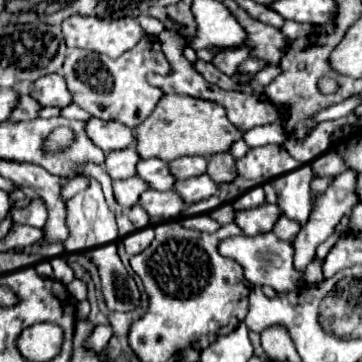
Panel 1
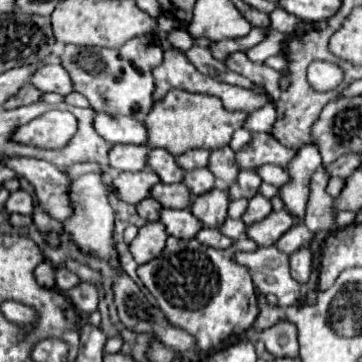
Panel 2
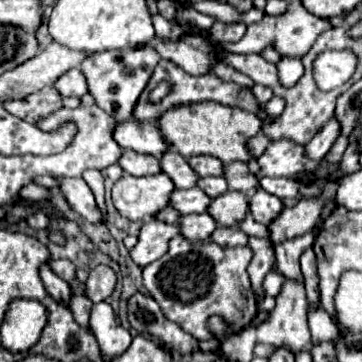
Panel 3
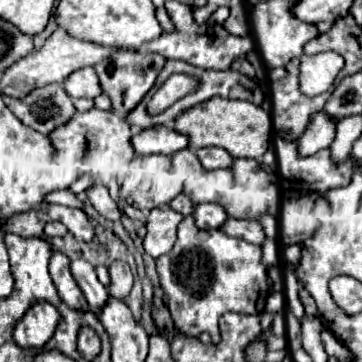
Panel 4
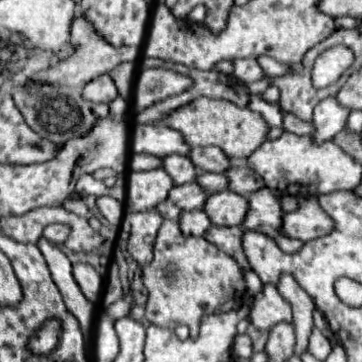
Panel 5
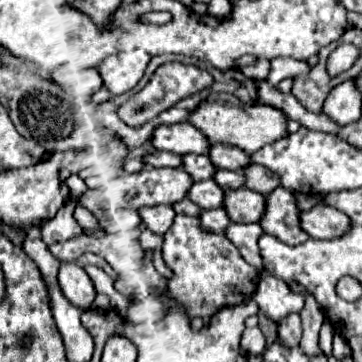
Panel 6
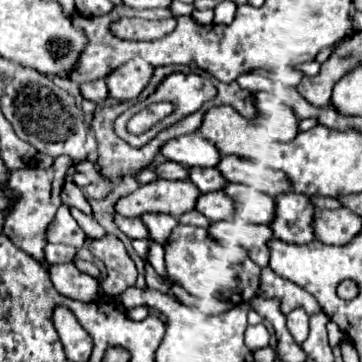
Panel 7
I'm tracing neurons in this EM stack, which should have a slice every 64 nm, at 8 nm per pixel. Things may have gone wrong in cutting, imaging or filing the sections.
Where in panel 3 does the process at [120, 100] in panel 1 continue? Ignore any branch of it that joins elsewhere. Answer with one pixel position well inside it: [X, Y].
[115, 77]

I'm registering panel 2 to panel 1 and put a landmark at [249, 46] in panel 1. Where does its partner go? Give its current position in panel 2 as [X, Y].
[247, 39]

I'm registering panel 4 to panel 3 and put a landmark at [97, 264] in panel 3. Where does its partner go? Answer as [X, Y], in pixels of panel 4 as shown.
[109, 261]

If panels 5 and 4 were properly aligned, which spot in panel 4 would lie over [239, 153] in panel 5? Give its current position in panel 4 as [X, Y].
[252, 151]

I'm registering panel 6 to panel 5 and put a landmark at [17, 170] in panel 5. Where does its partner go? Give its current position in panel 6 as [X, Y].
[11, 174]

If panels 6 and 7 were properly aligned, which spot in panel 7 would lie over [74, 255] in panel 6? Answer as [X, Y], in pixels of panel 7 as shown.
[71, 255]

